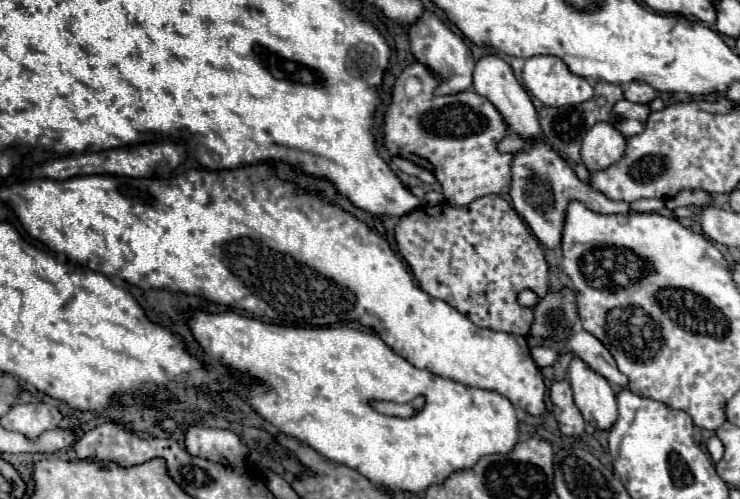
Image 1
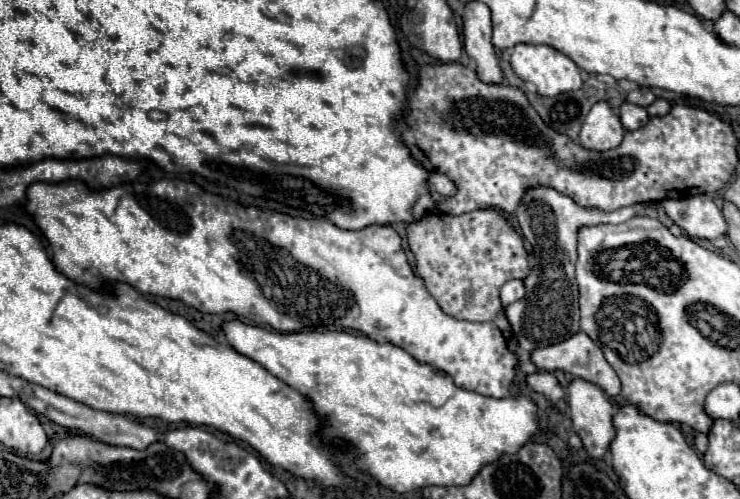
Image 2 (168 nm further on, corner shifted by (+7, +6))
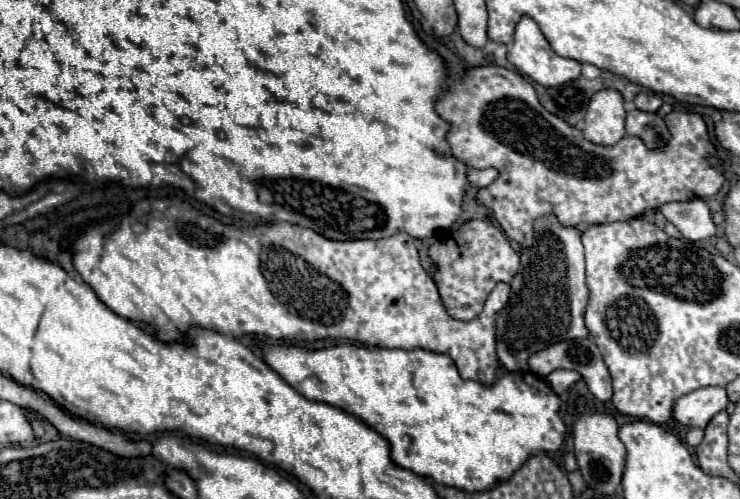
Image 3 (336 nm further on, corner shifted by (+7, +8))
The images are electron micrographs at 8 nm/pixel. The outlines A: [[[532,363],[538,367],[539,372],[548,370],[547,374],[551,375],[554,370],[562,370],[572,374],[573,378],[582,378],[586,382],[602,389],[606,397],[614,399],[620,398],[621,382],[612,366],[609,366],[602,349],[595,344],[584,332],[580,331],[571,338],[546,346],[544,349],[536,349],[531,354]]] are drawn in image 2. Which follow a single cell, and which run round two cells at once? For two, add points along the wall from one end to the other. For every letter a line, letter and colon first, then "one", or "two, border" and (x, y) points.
A: one

